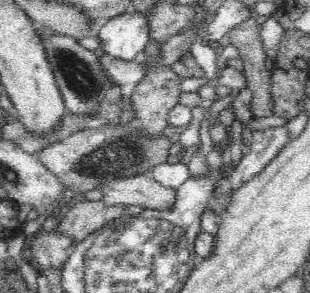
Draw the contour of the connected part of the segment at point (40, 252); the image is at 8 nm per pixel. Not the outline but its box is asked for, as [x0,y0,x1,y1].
[25,228,74,272]

